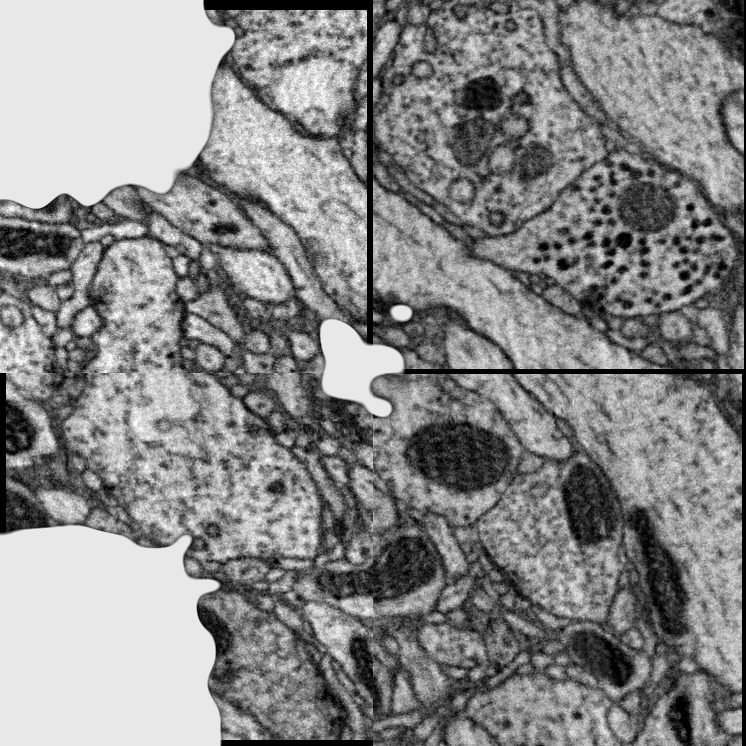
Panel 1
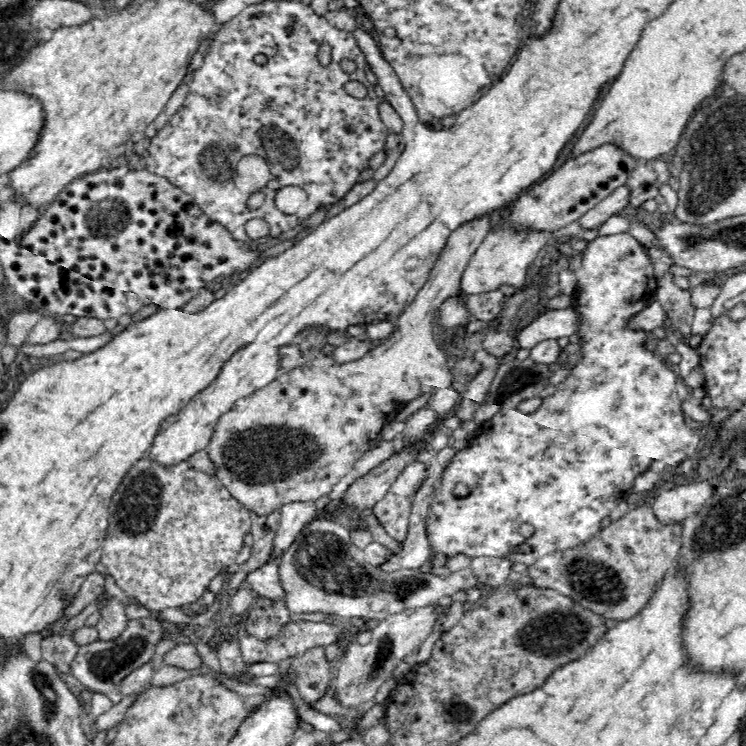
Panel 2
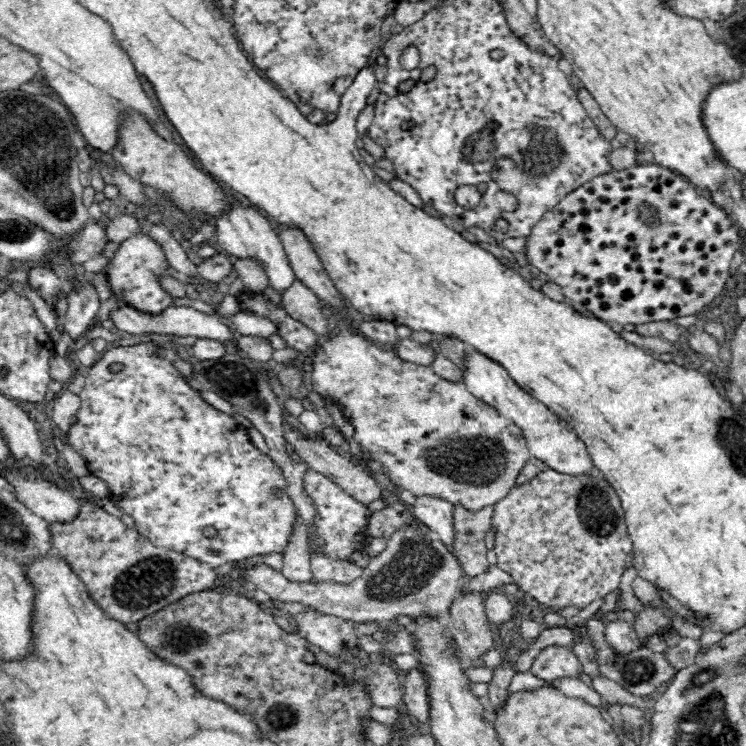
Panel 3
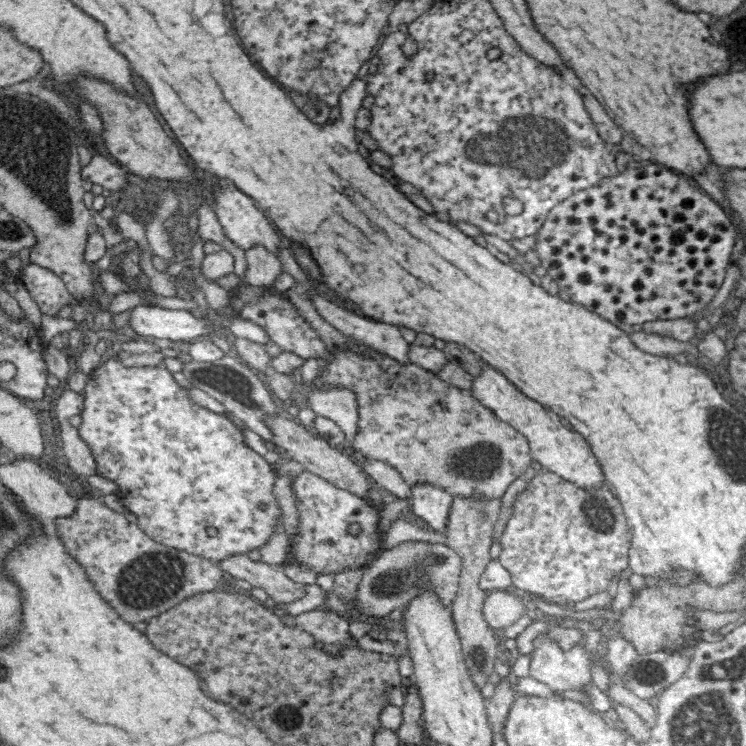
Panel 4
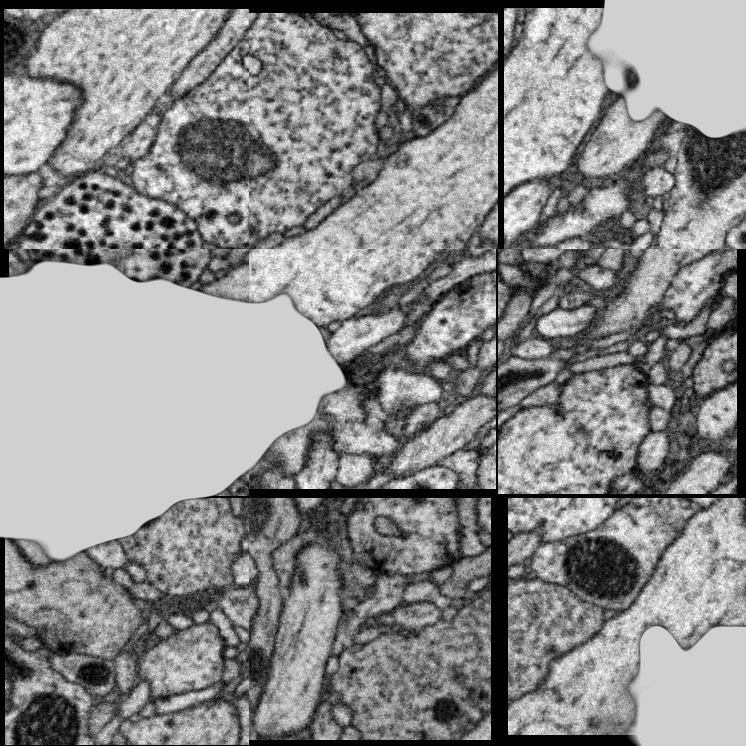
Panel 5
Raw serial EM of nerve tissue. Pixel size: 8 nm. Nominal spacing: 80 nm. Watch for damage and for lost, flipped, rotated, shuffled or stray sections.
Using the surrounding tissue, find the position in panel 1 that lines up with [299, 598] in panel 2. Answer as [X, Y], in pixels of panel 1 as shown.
[430, 602]

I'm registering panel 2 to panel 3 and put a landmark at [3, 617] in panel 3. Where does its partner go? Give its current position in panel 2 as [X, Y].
[731, 613]

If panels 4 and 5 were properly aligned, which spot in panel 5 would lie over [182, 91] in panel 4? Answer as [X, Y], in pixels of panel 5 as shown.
[570, 99]

